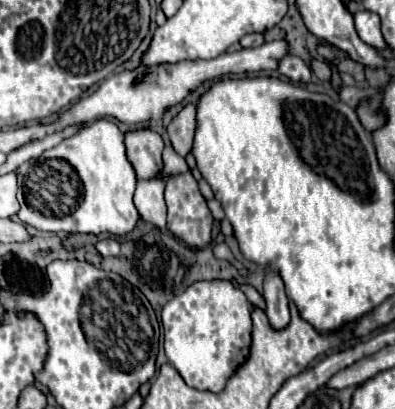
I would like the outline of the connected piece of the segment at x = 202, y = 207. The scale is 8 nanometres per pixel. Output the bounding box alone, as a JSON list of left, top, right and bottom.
[165,171,213,249]

